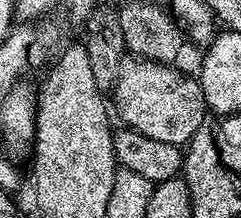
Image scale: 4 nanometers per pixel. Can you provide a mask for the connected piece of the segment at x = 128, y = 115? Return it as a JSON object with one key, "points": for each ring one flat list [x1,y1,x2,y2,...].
{"points":[[125,58,110,93,115,115,116,112,120,115,119,123,133,128,138,134,146,134,146,138,155,138,157,142,187,145,194,130,206,122,206,105,199,79,195,75,187,76,178,69,153,60]]}

